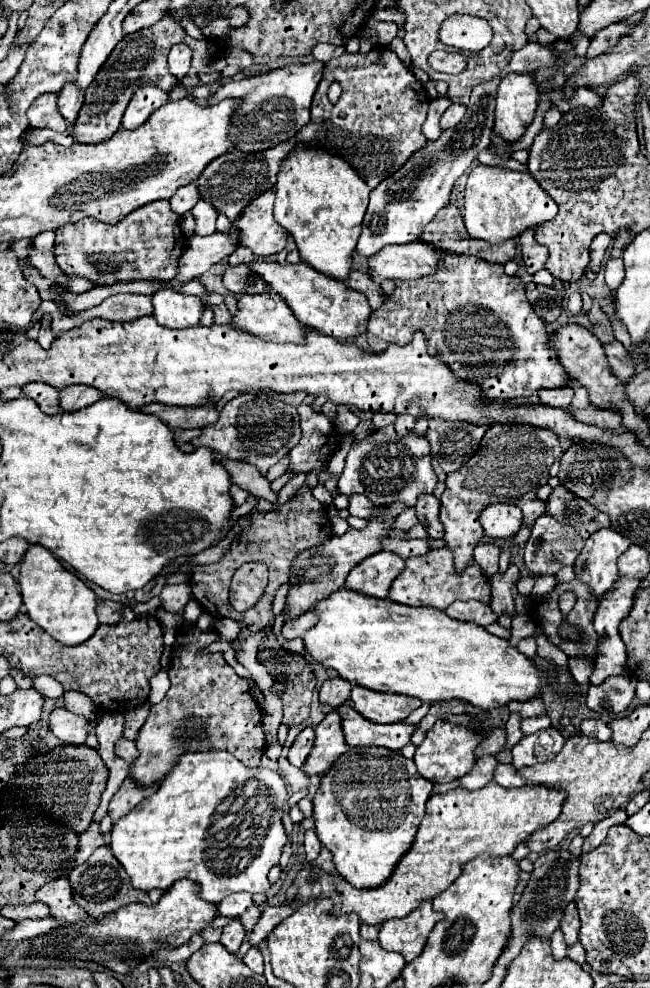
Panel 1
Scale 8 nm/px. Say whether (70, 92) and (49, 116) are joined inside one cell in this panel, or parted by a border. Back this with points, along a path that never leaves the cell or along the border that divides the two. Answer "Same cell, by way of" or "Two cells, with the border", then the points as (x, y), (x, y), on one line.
Two cells, with the border (58, 95), (57, 105), (60, 114), (64, 116), (64, 118), (67, 120), (67, 123), (71, 127)

